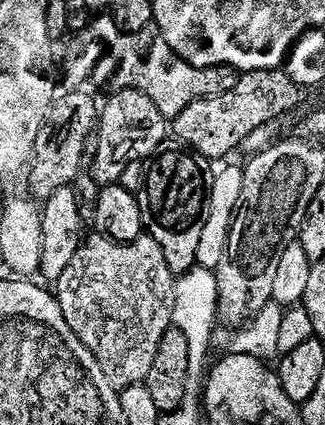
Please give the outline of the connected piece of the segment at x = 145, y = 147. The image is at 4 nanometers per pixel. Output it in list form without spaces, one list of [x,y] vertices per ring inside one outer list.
[[[121,89],[110,96],[107,106],[102,106],[97,126],[99,150],[95,153],[95,181],[99,187],[119,184],[125,167],[138,161],[147,161],[152,155],[158,154],[167,133],[169,137],[168,118],[157,111],[157,103],[153,103],[149,95],[141,95],[141,91],[132,89]]]

